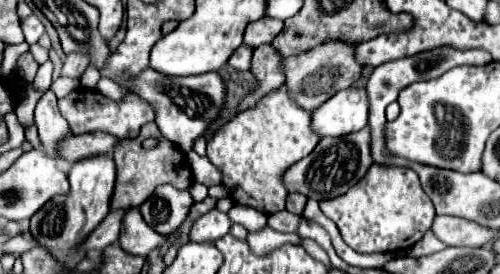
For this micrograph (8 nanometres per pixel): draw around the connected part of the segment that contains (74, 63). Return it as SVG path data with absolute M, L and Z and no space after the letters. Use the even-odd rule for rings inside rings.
M69 54L67 60L65 60L65 64L63 64L61 76L69 76L69 78L79 80L81 74L85 72L85 68L89 66L87 62L89 62L89 58L83 56L83 54Z

